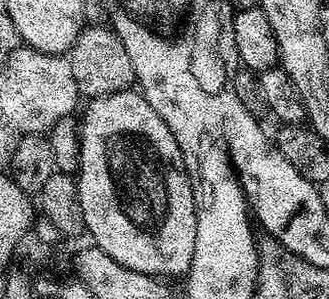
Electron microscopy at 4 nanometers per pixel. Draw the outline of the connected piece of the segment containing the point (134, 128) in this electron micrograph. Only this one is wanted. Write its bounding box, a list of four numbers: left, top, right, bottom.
[75,90,197,278]

